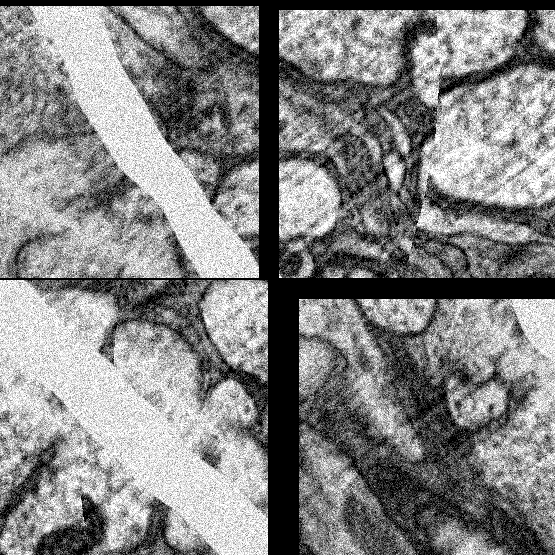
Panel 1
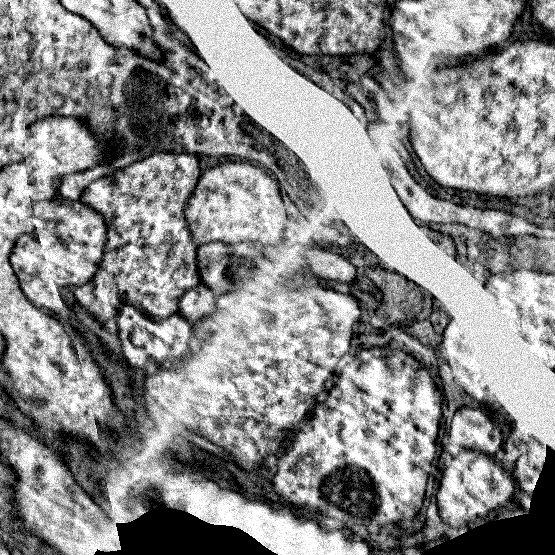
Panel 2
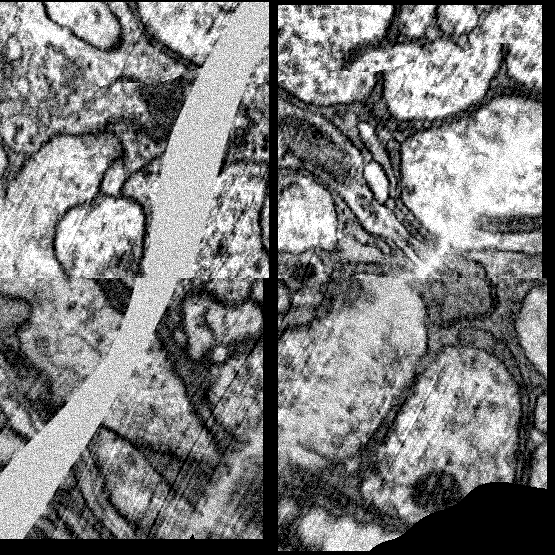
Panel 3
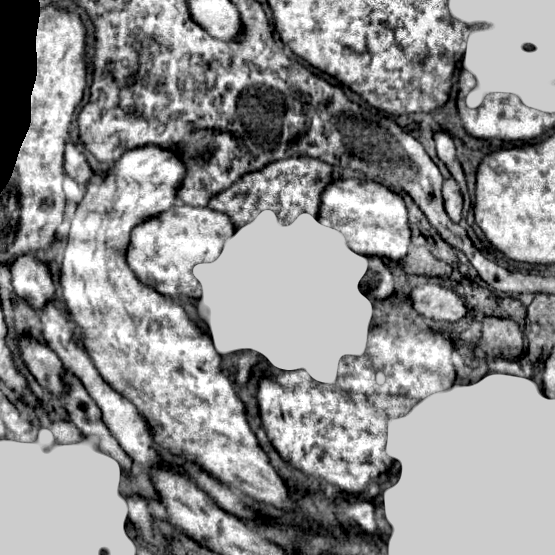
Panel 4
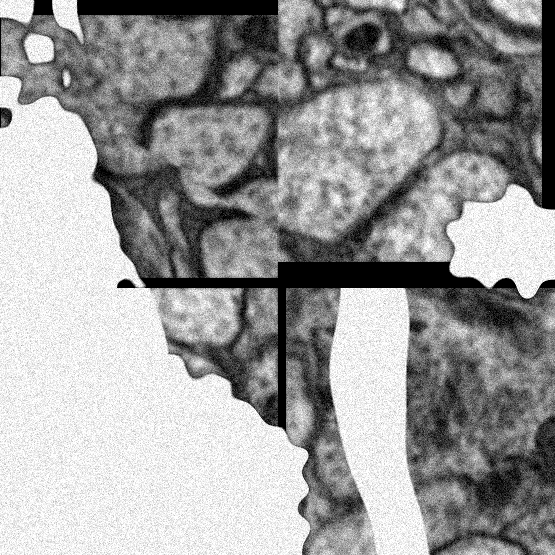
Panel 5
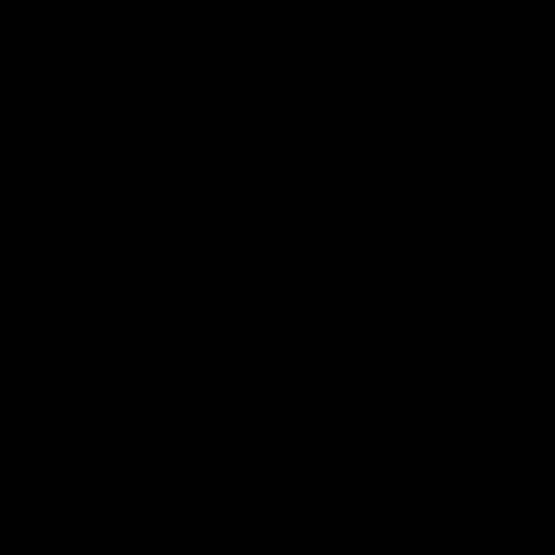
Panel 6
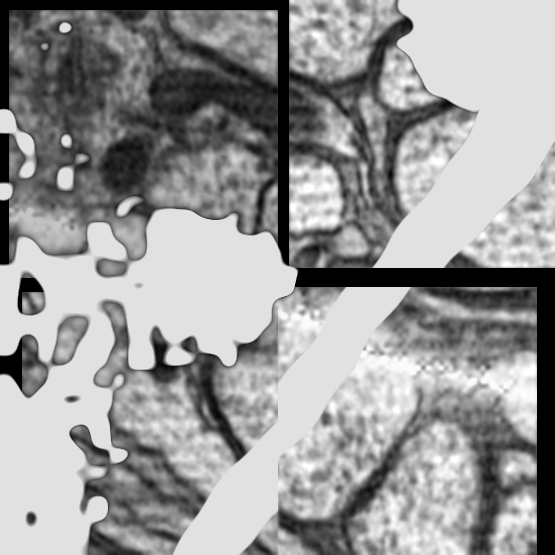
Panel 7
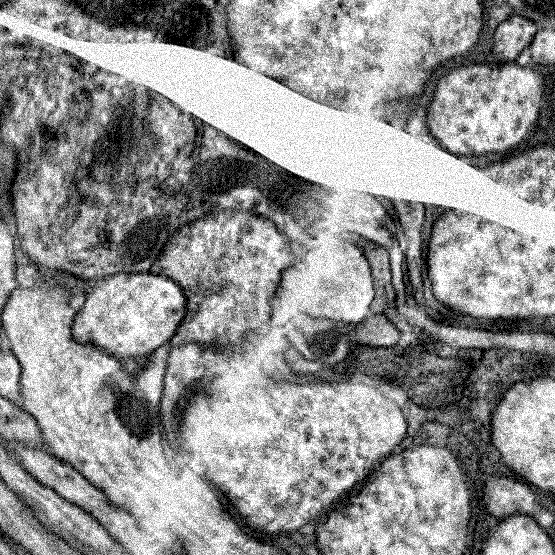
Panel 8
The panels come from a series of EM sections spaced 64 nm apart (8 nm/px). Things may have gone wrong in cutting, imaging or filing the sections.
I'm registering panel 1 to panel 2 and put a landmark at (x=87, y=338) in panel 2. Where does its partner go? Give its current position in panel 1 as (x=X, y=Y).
(x=414, y=391)

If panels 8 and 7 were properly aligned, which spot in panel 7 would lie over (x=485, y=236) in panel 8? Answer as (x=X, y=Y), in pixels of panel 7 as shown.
(x=440, y=153)

